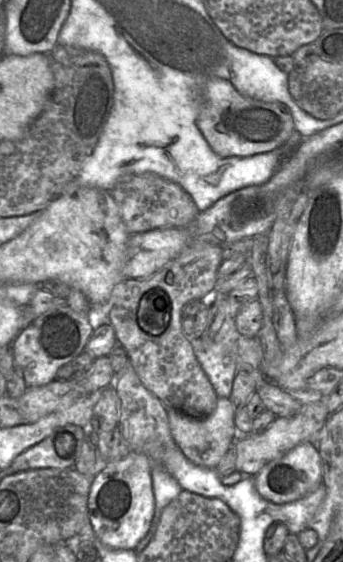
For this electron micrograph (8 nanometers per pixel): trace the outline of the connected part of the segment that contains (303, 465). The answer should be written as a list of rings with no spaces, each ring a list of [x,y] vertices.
[[[303,442],[284,456],[266,464],[252,477],[257,491],[264,499],[275,504],[285,504],[307,496],[323,483],[322,460],[314,445]]]

